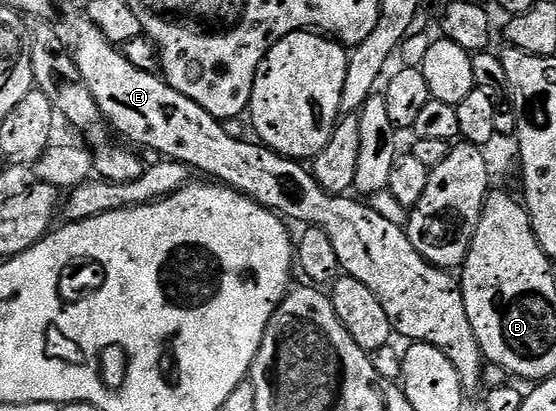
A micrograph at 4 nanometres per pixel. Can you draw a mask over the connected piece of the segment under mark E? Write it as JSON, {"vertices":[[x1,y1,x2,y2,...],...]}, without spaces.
{"vertices":[[80,18,71,28,71,36,69,44,73,49,77,70,81,70,81,78,85,86,89,86,89,94,93,94,104,121,116,133,119,131,118,135,124,141,140,149,152,148,153,151,159,152,155,154,160,157,185,164,188,169,195,171,196,168,197,171,207,175,204,177,234,188,236,192,242,192,250,200,256,200,262,208,277,212,288,221,304,220,302,222,304,225,323,228,325,234,329,234,329,239,333,241,333,250,337,250,340,269,346,275,357,278,357,282,369,286,369,290,373,290,373,295,377,297,377,302,381,302,392,329,398,335,400,332,407,342,432,344,437,350,441,350,445,358,453,362,453,370,457,370,461,378,464,393,480,391,485,357,477,342,477,334,473,334,473,326,469,326,469,314,465,314,460,281,456,277,454,280,451,277,454,275,450,271,430,264,425,257,422,257,414,249,402,227,377,214,377,210,371,208,370,203,363,201,362,204,361,201,354,200,359,199,354,195,327,192,315,181,314,171,300,161,277,154,272,148,266,148,261,143,250,144,247,140,238,140,237,137,230,136,220,121,214,120,209,113,201,110,197,102,185,98,185,94,173,90,173,86,169,86,162,75,155,73,154,76,153,73,138,68,133,61,127,60,126,54,123,53,126,51,111,44,105,38,105,34,101,34,101,30,93,26,91,20]]}

